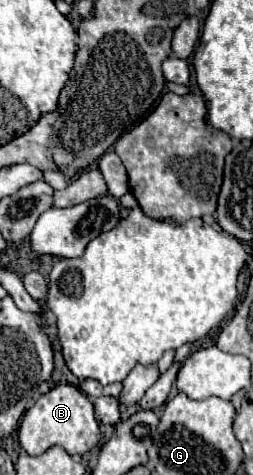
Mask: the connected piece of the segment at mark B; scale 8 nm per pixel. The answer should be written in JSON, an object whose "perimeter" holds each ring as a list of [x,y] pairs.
{"perimeter":[[[57,384],[47,394],[41,394],[37,402],[23,414],[17,440],[29,456],[39,456],[51,446],[63,446],[71,456],[85,454],[101,442],[101,430],[93,414],[93,402],[77,386]]]}

